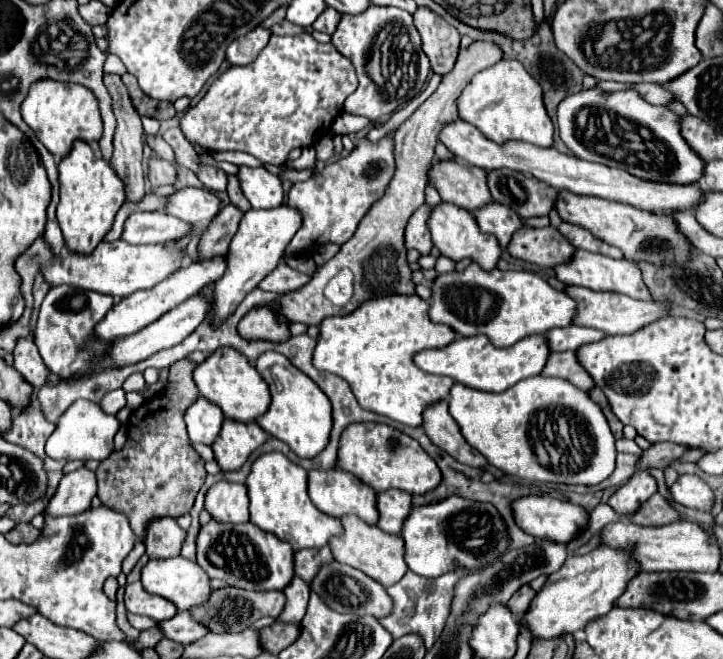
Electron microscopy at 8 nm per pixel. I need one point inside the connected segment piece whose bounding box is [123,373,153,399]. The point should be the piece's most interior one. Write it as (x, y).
(136, 382)

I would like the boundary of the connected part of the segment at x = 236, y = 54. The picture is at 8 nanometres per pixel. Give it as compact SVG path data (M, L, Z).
M257 27L253 31L249 31L247 35L237 37L227 47L227 61L231 65L249 65L255 57L259 57L259 53L267 45L269 37L271 37L269 29L263 29L263 27Z

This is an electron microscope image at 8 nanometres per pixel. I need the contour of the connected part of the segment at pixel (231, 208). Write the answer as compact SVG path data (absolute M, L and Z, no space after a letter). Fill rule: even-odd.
M227 205L223 207L217 217L209 223L209 227L205 229L205 233L201 235L199 241L199 259L213 259L213 257L225 257L229 243L233 239L233 235L239 229L239 221L241 221L243 213L235 207L235 205Z

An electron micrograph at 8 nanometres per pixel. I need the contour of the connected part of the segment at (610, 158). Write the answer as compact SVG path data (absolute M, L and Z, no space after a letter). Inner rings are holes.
M583 89L559 103L557 121L561 141L579 159L625 169L651 181L685 183L697 181L703 173L701 159L697 159L681 137L677 115L665 107L647 103L635 89L613 93Z

